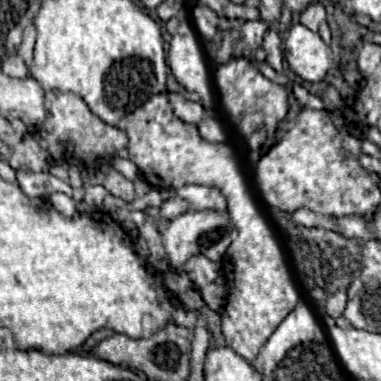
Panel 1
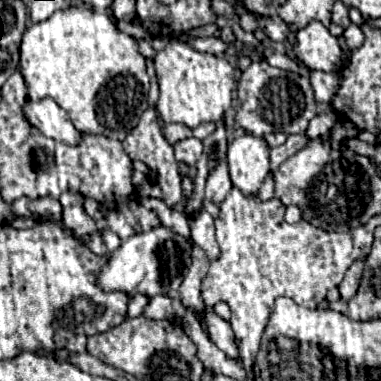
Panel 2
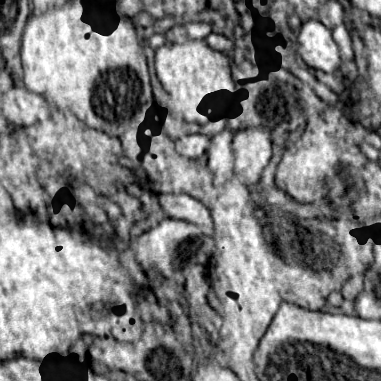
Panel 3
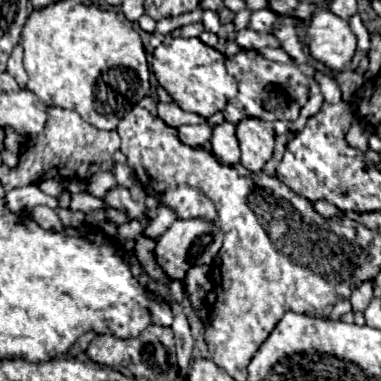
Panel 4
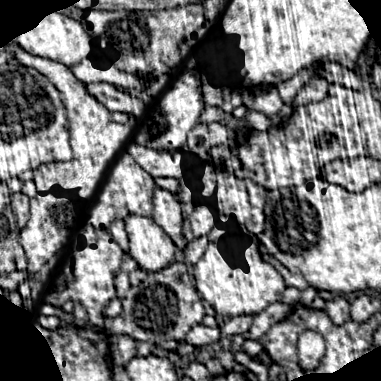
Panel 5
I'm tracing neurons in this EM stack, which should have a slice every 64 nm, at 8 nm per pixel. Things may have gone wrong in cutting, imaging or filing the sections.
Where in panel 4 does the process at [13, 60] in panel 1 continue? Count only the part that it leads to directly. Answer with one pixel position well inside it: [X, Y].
[6, 82]

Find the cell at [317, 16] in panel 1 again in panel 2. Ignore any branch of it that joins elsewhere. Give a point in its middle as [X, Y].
[340, 12]

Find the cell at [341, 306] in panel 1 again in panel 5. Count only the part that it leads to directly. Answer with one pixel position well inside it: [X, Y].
[19, 208]

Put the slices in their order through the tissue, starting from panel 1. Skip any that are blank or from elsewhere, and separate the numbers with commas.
1, 4, 3, 5, 2

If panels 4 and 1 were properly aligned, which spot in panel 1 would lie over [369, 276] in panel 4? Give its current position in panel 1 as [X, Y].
[343, 282]

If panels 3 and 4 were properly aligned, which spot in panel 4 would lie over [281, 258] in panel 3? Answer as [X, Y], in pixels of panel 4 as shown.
[288, 256]

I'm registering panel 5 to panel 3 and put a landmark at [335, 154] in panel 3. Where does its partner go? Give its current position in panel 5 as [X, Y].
[74, 290]

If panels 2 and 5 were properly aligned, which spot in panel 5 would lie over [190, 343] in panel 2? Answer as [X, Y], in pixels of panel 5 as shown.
[123, 69]

